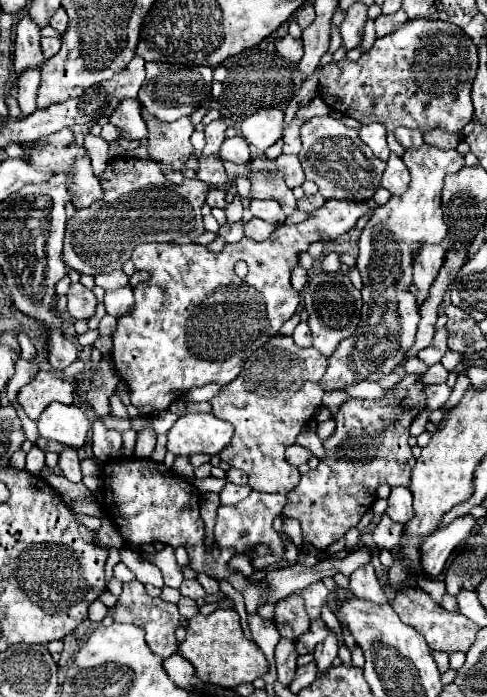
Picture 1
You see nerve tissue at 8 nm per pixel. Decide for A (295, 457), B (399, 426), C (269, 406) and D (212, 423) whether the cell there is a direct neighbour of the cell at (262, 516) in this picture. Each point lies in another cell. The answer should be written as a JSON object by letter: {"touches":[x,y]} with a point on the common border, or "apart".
{"A":"apart","B":{"touches":[284,506]},"C":{"touches":[269,493]},"D":"apart"}

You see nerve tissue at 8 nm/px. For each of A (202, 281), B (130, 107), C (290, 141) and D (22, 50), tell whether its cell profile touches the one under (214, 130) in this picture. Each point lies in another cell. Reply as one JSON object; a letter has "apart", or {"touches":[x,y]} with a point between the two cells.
{"A":"apart","B":"apart","C":"apart","D":"apart"}

